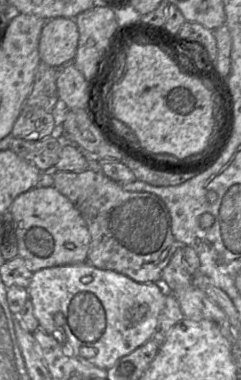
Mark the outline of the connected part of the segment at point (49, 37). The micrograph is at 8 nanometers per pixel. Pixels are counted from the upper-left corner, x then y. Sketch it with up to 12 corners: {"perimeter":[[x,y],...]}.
{"perimeter":[[74,18],[48,19],[39,39],[42,62],[62,68],[79,42]]}

